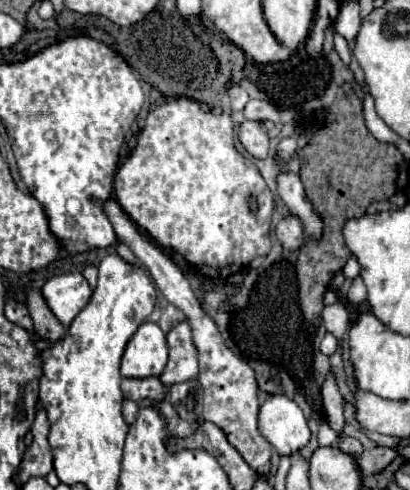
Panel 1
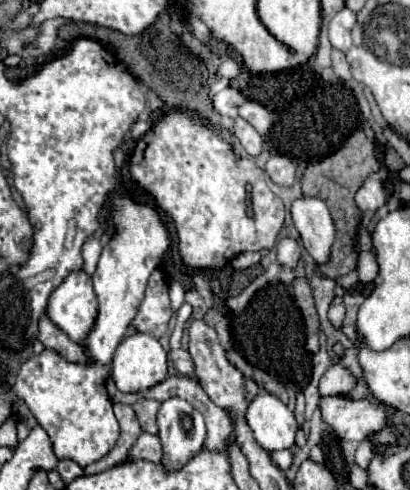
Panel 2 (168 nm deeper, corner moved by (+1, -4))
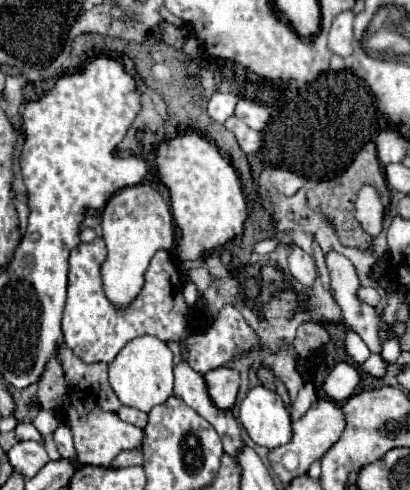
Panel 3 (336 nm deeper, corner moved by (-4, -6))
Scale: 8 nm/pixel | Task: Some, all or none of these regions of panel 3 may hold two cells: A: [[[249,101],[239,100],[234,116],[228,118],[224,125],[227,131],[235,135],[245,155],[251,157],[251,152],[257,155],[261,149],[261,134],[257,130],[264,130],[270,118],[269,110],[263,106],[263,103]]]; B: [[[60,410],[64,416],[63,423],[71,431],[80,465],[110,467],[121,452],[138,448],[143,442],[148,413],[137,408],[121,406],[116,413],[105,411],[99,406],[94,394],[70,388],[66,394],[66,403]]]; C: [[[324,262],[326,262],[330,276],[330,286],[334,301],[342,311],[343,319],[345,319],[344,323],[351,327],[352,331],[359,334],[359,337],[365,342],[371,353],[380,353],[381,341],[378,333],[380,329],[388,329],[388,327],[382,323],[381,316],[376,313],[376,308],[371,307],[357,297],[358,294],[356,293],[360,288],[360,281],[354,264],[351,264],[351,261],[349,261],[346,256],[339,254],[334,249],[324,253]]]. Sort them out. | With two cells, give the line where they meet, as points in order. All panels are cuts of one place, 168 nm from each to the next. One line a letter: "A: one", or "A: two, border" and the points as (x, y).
A: two, border (234, 115), (237, 115), (256, 130)
B: two, border (115, 415), (129, 423), (143, 429)
C: one

